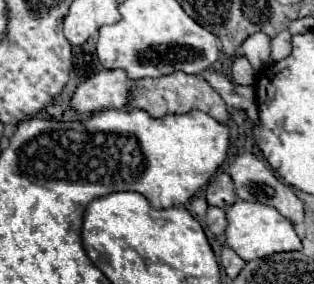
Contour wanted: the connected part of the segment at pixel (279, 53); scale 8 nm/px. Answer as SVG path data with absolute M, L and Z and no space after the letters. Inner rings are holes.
M284 30L284 32L280 32L278 36L272 38L272 60L274 62L286 58L292 52L290 40L292 40L292 34L288 30Z

